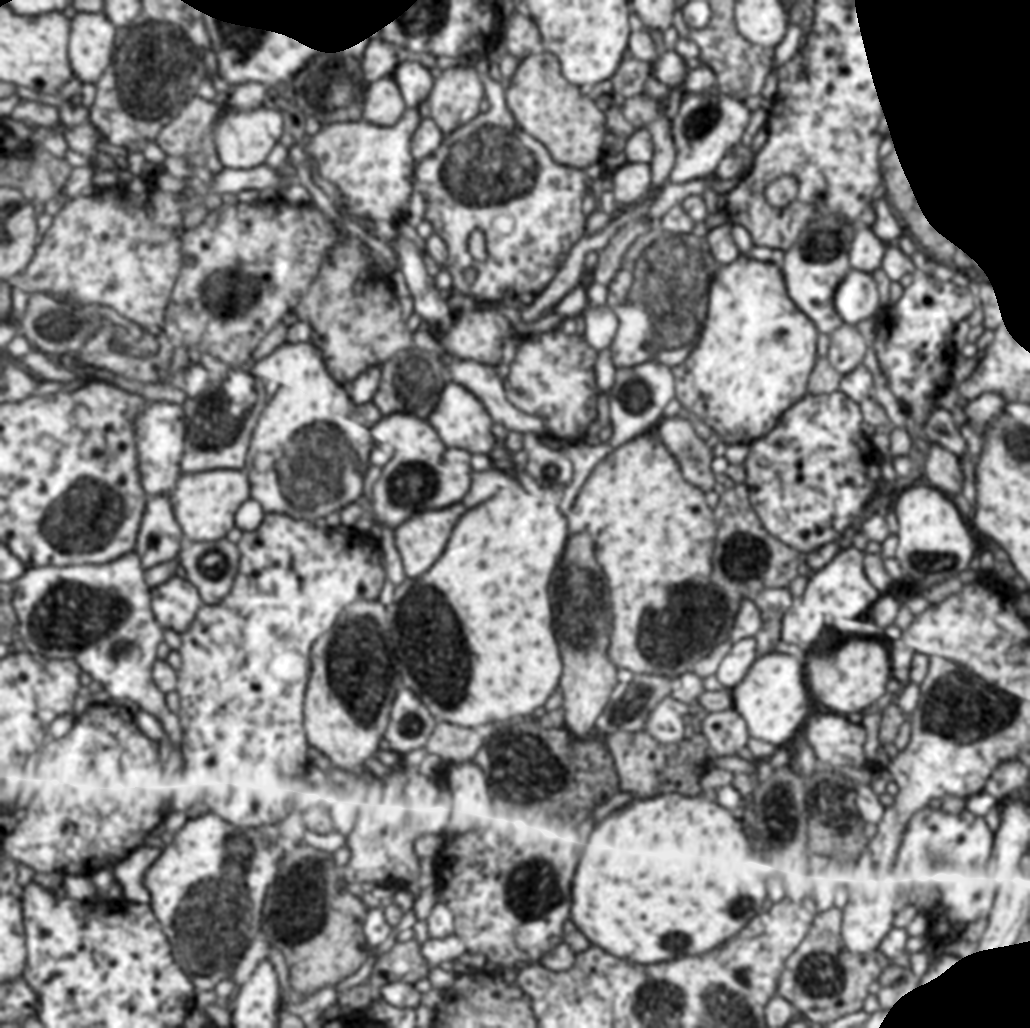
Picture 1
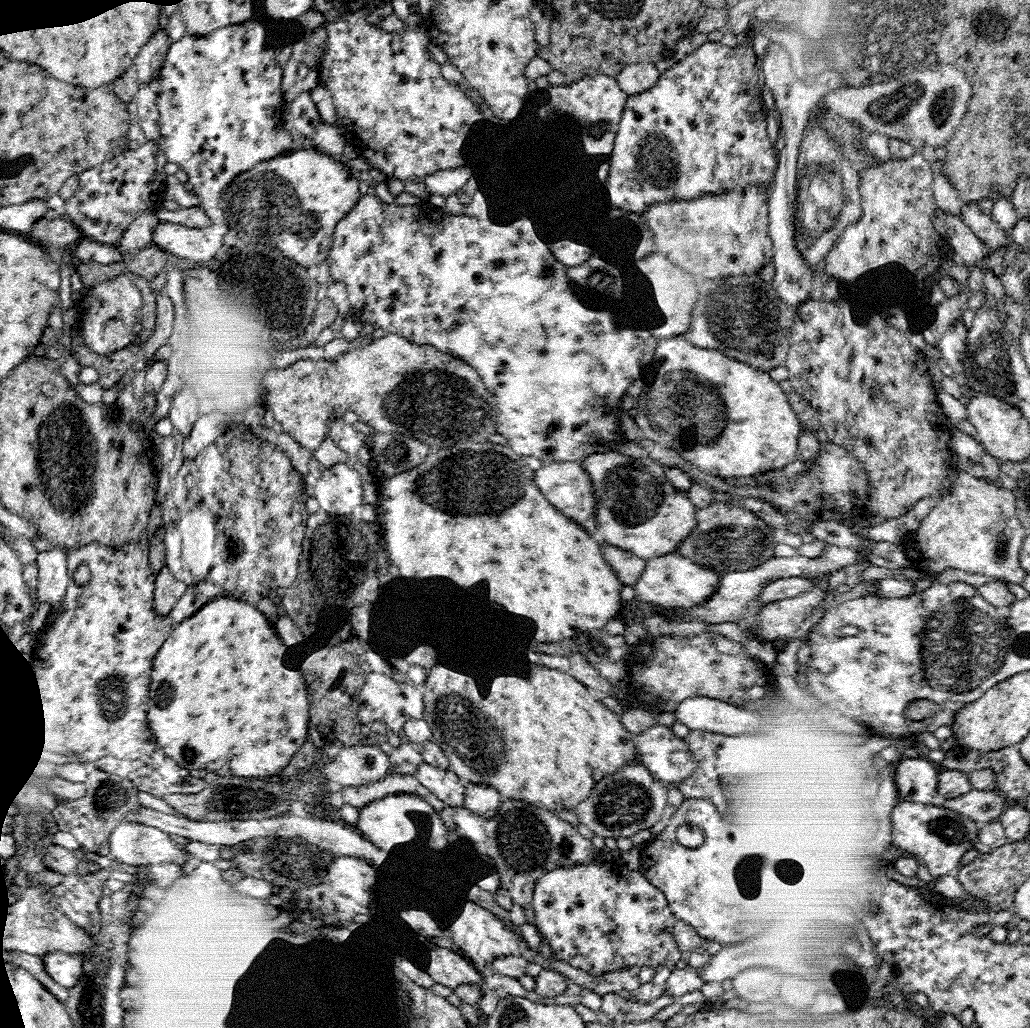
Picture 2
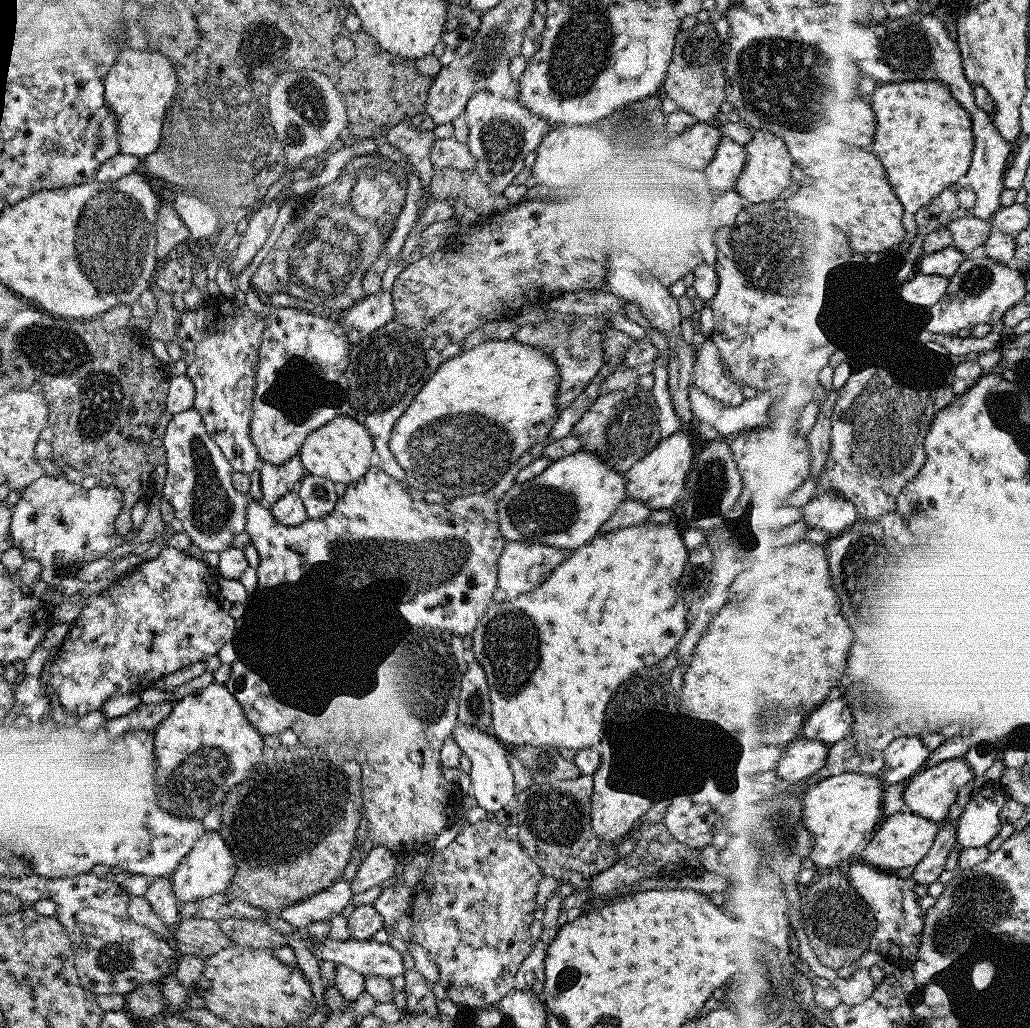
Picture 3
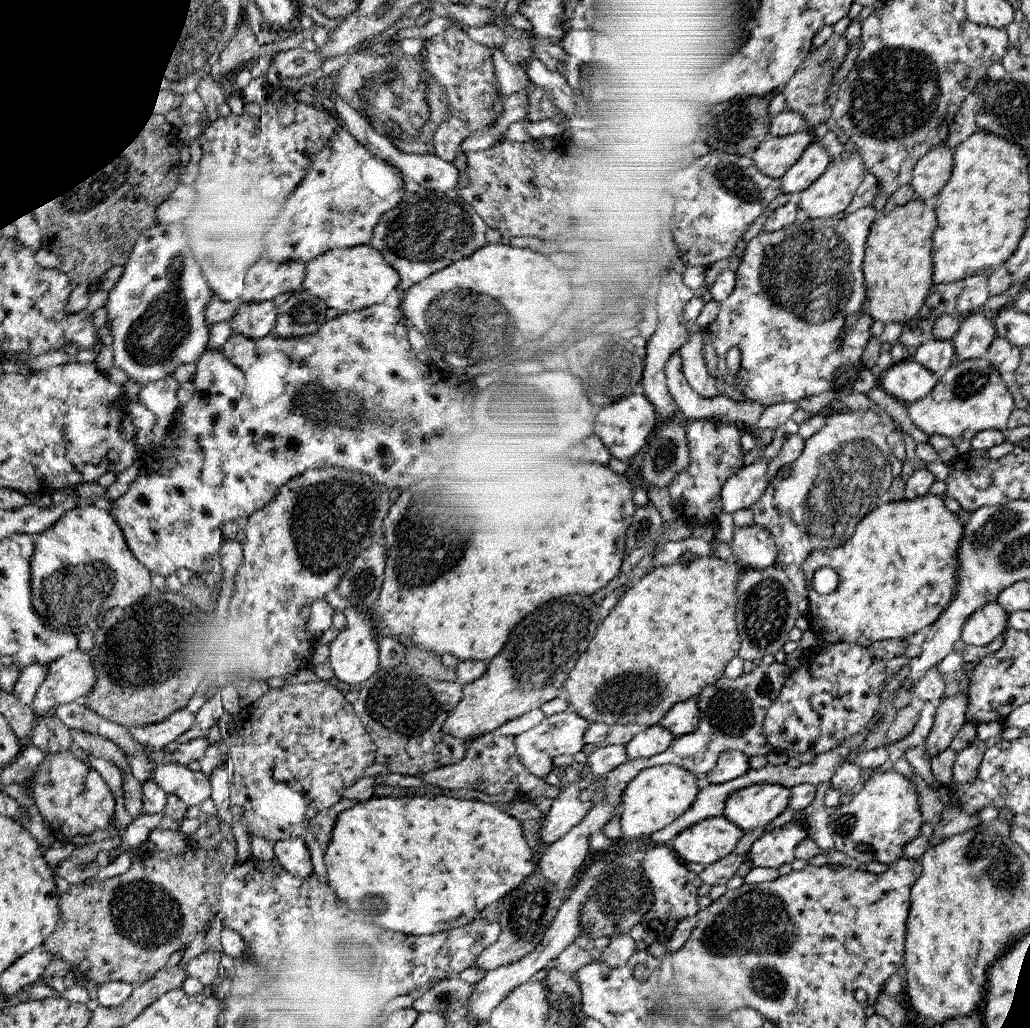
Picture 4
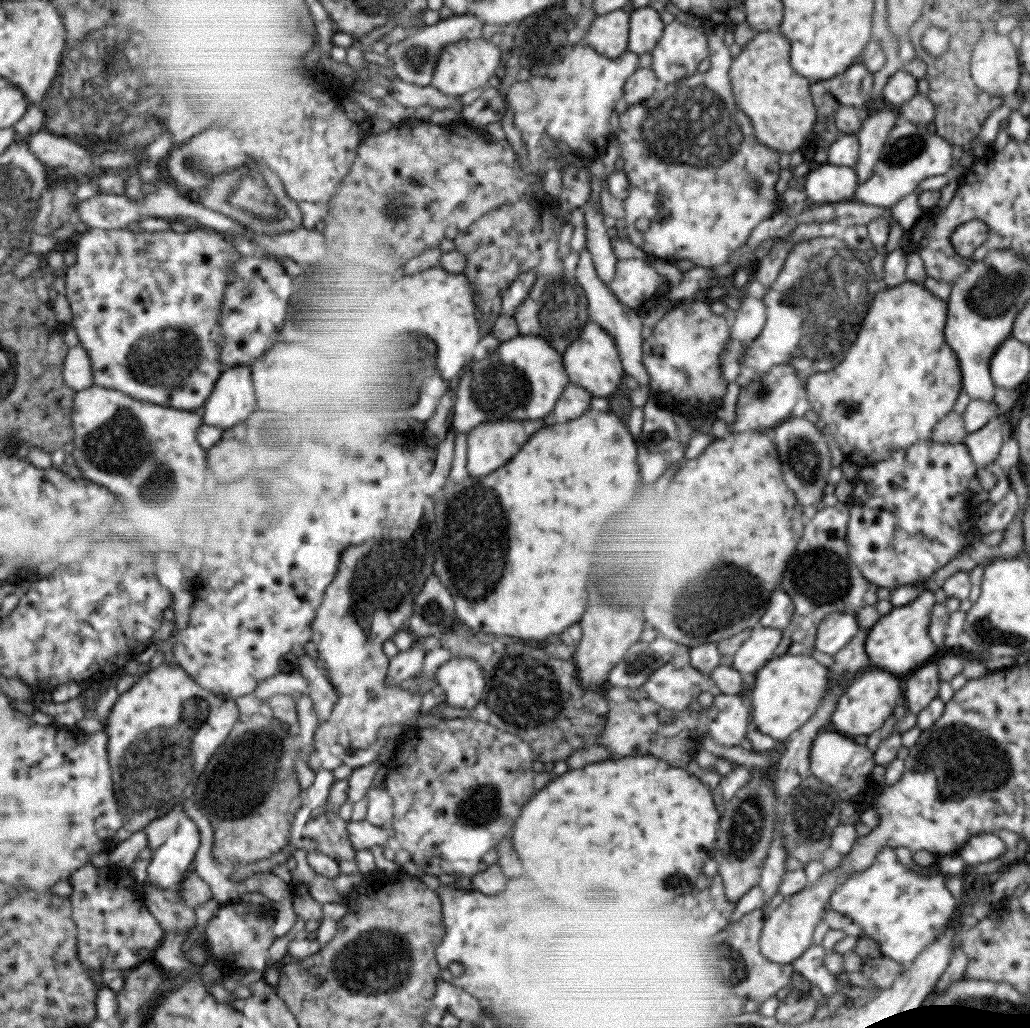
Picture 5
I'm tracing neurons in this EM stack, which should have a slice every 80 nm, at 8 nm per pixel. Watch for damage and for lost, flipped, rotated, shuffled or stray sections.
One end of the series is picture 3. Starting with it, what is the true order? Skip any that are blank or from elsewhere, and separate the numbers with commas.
3, 4, 2, 5, 1

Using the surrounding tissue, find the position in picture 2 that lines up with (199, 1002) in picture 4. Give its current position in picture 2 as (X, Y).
(23, 598)

